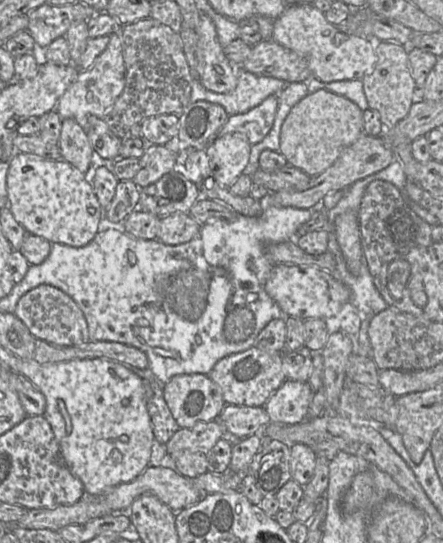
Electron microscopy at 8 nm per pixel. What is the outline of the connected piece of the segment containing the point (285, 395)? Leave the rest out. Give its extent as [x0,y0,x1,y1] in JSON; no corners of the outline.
[263,380,310,424]

